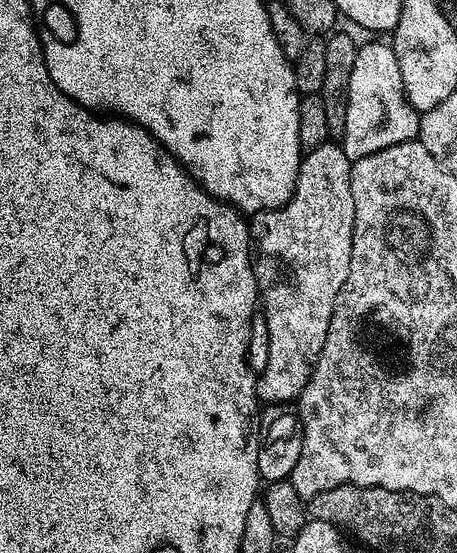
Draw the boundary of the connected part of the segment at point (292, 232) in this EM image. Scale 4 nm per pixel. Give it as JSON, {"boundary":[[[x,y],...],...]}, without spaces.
{"boundary":[[[324,143],[301,158],[296,188],[288,202],[275,211],[251,216],[256,290],[268,330],[268,364],[258,375],[258,394],[265,404],[299,400],[322,353],[336,298],[350,273],[352,165],[340,145]]]}

